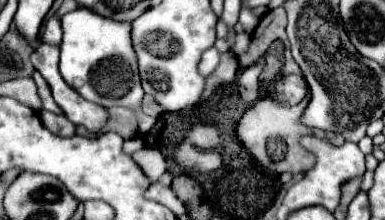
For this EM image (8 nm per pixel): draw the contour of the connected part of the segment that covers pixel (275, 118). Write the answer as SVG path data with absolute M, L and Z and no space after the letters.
M270 99L266 101L258 101L256 105L252 105L242 119L238 121L236 127L236 135L240 139L240 143L248 149L248 153L268 171L272 173L302 173L306 169L310 169L316 163L316 155L310 153L308 149L304 149L300 145L300 137L304 135L314 135L320 137L332 145L342 145L344 137L338 133L322 133L318 129L306 129L304 125L298 125L298 117L302 115L302 109L306 107L306 101L294 105L294 107L286 107L286 105L278 105Z

